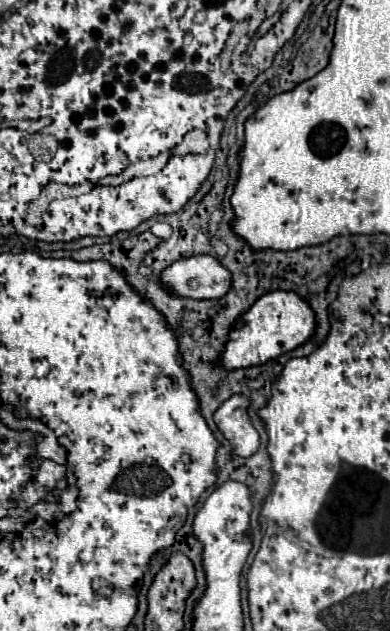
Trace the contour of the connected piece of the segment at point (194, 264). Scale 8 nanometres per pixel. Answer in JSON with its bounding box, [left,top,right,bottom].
[160,254,230,298]

